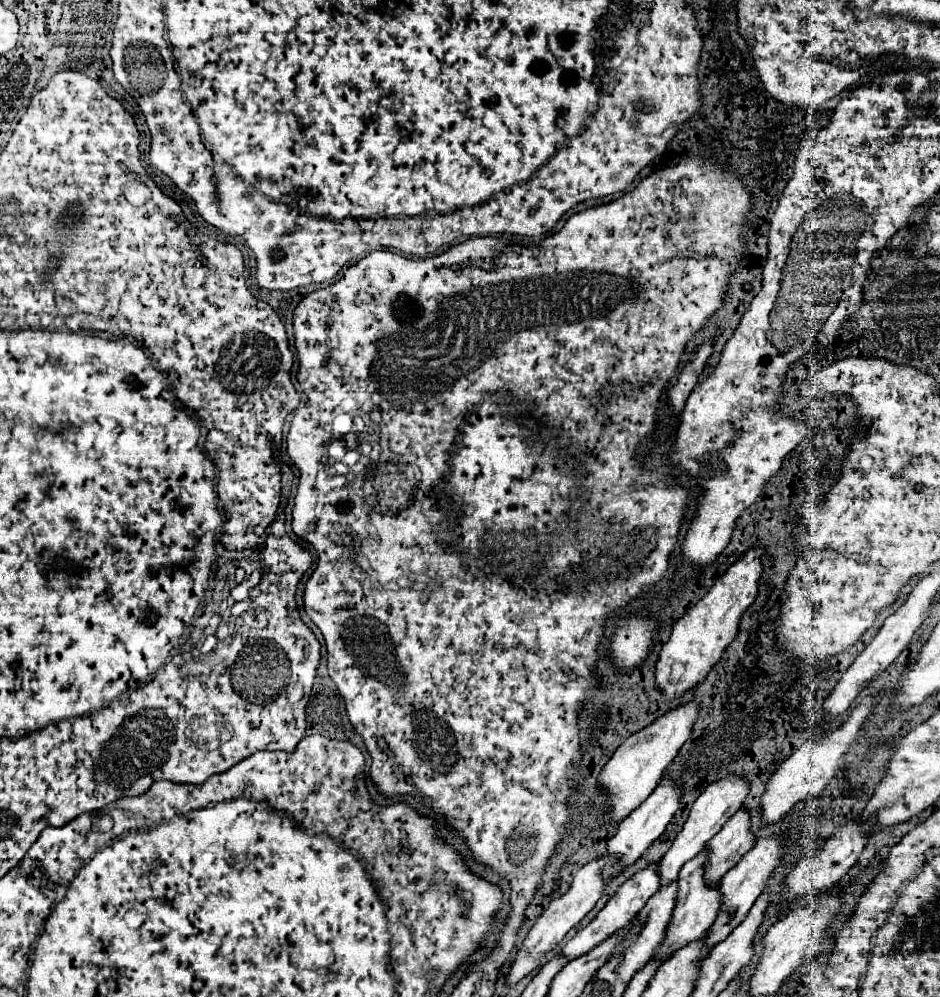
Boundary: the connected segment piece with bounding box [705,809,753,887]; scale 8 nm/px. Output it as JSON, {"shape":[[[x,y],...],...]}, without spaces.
{"shape":[[[739,809],[707,843],[705,881],[709,887],[715,887],[719,879],[753,847],[753,833],[749,831],[749,823],[749,813]]]}

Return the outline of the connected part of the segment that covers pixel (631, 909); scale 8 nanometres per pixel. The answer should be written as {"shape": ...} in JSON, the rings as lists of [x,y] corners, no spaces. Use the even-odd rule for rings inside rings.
{"shape":[[[653,863],[653,865],[649,865],[647,869],[635,873],[629,881],[625,881],[625,883],[619,887],[619,891],[617,891],[617,893],[609,899],[609,903],[597,913],[597,917],[595,917],[585,929],[581,929],[571,941],[567,941],[567,943],[563,945],[561,955],[563,955],[567,961],[573,961],[573,959],[577,959],[577,957],[589,953],[591,949],[595,949],[599,943],[603,943],[603,941],[607,941],[609,937],[613,937],[617,931],[621,931],[625,925],[629,925],[629,923],[635,919],[637,911],[641,911],[641,907],[647,903],[647,899],[659,891],[659,885],[661,885],[661,883],[659,883],[659,879],[657,879],[657,863]]]}

